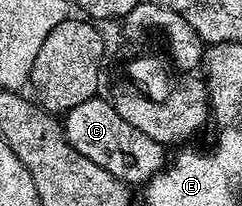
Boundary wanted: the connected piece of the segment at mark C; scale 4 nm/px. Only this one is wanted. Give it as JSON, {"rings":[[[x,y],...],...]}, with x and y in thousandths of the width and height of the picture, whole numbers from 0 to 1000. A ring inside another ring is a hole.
{"rings":[[[421,466],[347,485],[347,505],[314,505],[264,558],[264,626],[281,699],[331,738],[331,757],[364,757],[380,796],[413,796],[430,835],[463,835],[479,874],[525,893],[599,893],[624,864],[669,840],[694,786],[690,714],[645,680],[612,680],[595,641],[574,641],[529,602],[529,583],[496,568],[467,500]]]}

